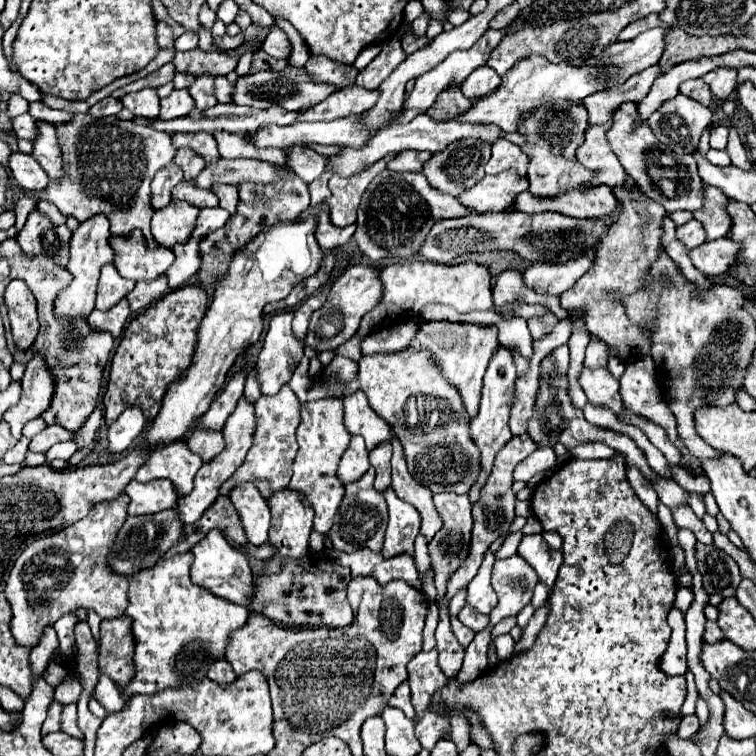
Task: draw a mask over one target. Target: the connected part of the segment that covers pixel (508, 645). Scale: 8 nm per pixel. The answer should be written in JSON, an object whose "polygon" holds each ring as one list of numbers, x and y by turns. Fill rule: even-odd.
{"polygon":[[510,633,502,634,494,640,497,656,500,661,506,661,514,654,514,640]]}

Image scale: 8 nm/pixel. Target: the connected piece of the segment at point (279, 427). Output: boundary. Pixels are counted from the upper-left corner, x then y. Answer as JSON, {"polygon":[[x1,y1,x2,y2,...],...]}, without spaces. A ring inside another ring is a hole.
{"polygon":[[284,385,276,395,262,395,256,403,256,433,254,433,254,445,250,447,244,463,236,469,236,473,222,483,220,493,228,495,232,487,236,487,238,483,250,481,258,487,258,491,262,493,262,497,266,501,270,501,270,497,284,489,290,481,293,470,293,462,298,451,298,443,296,441,296,431,300,423,301,403,289,385],[278,413,278,415,272,415]]}

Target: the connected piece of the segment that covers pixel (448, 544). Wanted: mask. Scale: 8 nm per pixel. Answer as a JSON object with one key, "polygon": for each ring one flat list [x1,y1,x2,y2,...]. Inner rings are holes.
{"polygon":[[442,493,434,495,436,511,442,517,442,529,434,535,434,539,428,543,430,559,432,559,432,571,434,571,434,585,438,589,438,599,446,593,446,585,450,577,456,573,456,569,466,561,470,551,470,539,472,539,472,519,470,519,470,499,468,495,454,495,454,493]]}

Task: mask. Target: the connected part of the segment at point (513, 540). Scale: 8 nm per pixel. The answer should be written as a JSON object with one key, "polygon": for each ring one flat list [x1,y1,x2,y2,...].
{"polygon":[[522,531,510,533,510,535,504,539,502,547,496,551,496,559,506,559,506,557,514,555,516,549,518,549,518,545,520,545,520,541,522,541]]}

